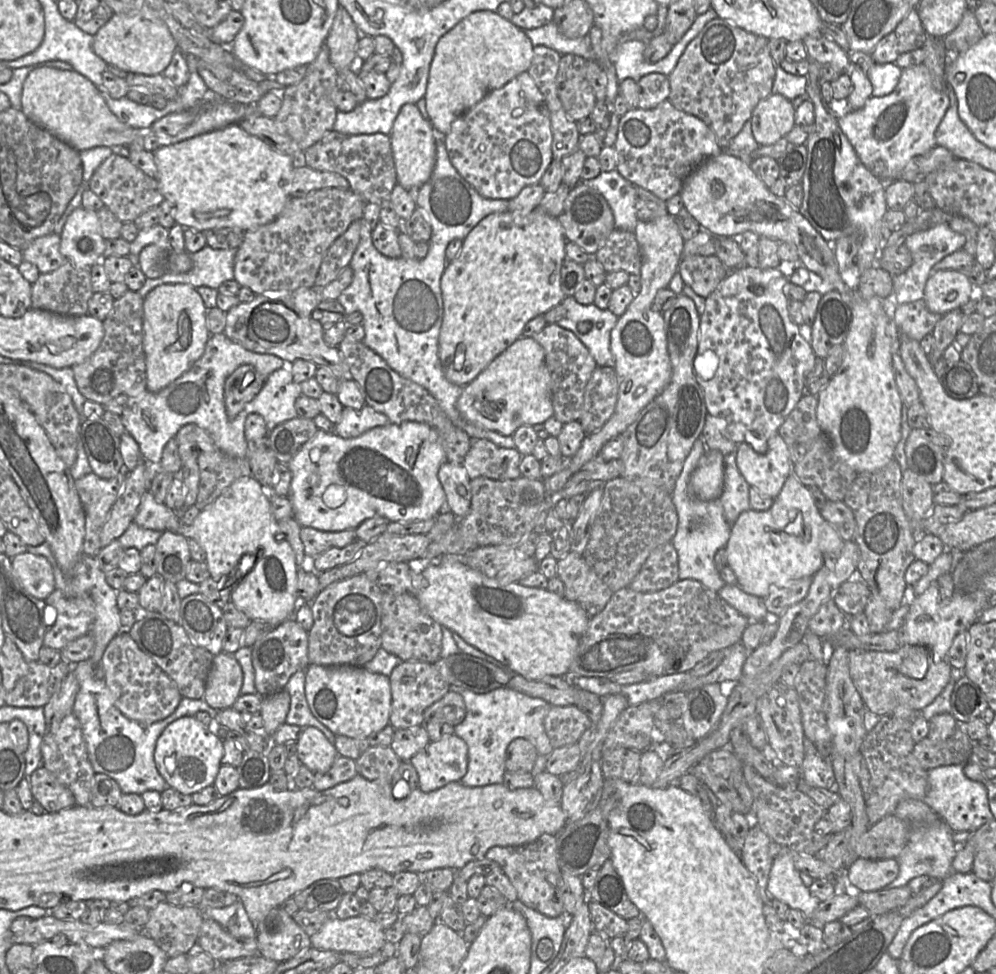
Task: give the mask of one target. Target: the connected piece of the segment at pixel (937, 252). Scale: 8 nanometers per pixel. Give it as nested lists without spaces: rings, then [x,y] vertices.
[[[946,223],[937,224],[927,230],[916,231],[909,235],[904,245],[910,251],[912,264],[903,273],[893,276],[893,290],[887,300],[893,300],[896,305],[900,305],[922,299],[932,267],[947,255],[963,248],[965,242],[966,236],[953,231]]]

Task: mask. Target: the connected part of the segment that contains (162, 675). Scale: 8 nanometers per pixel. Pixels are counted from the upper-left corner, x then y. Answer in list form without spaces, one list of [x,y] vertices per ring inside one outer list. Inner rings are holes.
[[[121,631],[109,642],[102,656],[101,666],[115,707],[125,717],[142,725],[167,718],[182,699],[171,678],[138,647],[127,631]]]

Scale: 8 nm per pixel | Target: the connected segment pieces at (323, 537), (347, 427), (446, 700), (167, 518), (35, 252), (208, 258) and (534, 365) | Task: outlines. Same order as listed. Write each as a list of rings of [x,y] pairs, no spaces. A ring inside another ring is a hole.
[[[301,527],[300,539],[304,553],[315,558],[330,548],[343,548],[357,540],[355,529],[338,532],[320,531],[311,527]]]
[[[367,404],[360,409],[344,407],[340,420],[335,424],[335,433],[342,438],[352,438],[369,428],[389,423],[391,422],[385,414]]]
[[[448,691],[445,696],[435,702],[424,712],[424,724],[427,722],[447,723],[455,727],[466,715],[463,697],[454,691]]]
[[[151,492],[143,494],[134,522],[142,528],[176,532],[181,521],[165,503],[158,503]]]
[[[53,232],[33,240],[22,250],[22,258],[34,264],[40,273],[49,273],[67,261],[59,247],[60,236]]]
[[[206,245],[196,253],[189,253],[192,260],[192,268],[185,273],[167,272],[159,278],[146,278],[144,285],[137,291],[142,297],[145,296],[155,287],[163,284],[183,283],[194,288],[206,286],[218,289],[219,286],[229,280],[234,279],[234,258],[237,249],[214,249]]]
[[[521,337],[470,383],[463,387],[456,402],[462,418],[480,428],[511,436],[523,425],[534,426],[554,415],[551,376],[546,366],[545,350],[533,338]]]

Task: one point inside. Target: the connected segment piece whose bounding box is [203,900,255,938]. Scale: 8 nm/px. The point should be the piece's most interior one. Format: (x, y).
(234, 918)

